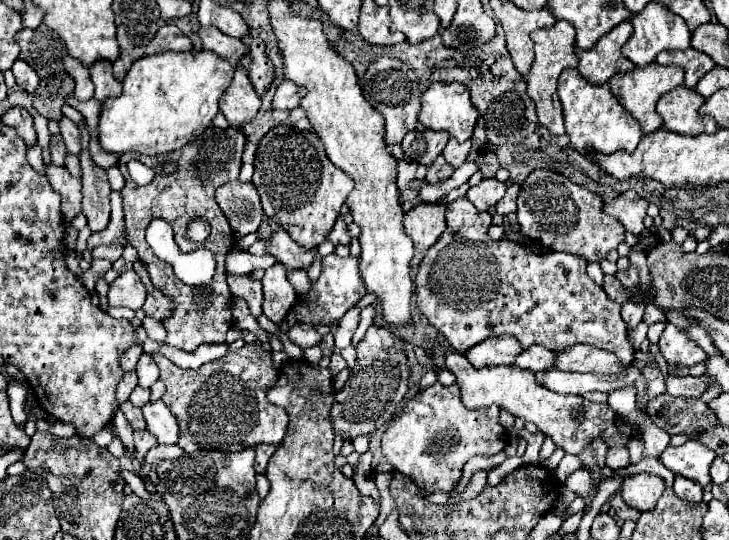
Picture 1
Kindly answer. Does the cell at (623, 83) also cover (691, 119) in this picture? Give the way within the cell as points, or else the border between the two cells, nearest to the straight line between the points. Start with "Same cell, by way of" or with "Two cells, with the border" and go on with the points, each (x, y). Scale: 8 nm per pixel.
Two cells, with the border (663, 127), (664, 120), (658, 115), (656, 109), (657, 102), (669, 90), (684, 85)

